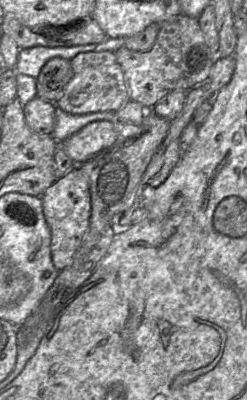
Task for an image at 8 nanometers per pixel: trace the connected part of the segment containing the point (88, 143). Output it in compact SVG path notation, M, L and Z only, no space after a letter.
M94 121L59 143L75 165L82 164L94 154L113 146L119 138L111 121Z

